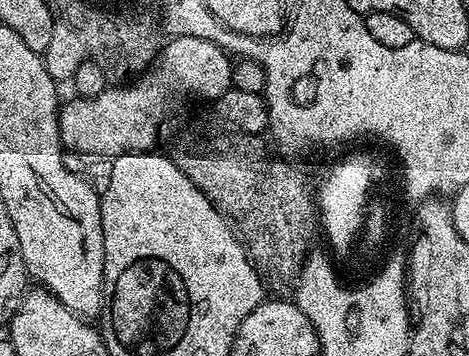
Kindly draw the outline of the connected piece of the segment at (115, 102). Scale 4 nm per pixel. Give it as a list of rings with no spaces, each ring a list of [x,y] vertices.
[[[177,36],[166,41],[162,51],[155,57],[145,72],[134,82],[122,86],[108,86],[104,92],[90,98],[71,98],[59,110],[59,139],[64,149],[73,152],[84,152],[114,158],[124,152],[145,152],[156,147],[159,140],[159,127],[163,119],[178,106],[179,100],[186,96],[200,96],[203,100],[214,102],[221,94],[232,87],[231,73],[233,71],[232,57],[213,42],[205,42],[205,38],[192,36]]]

